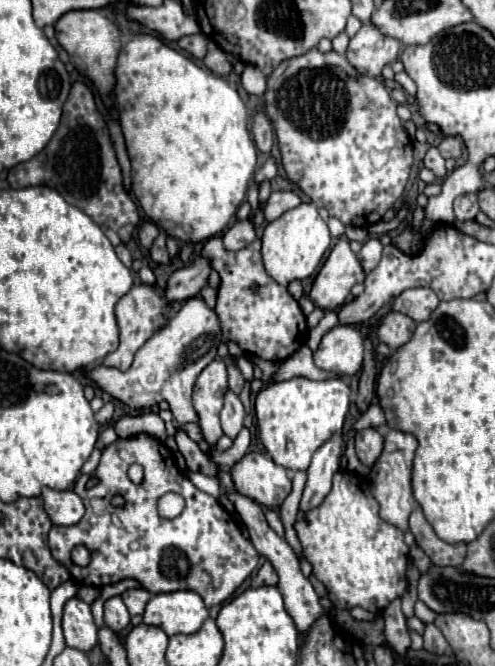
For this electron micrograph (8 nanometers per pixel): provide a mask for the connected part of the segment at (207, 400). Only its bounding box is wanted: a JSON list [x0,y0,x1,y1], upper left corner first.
[192,360,226,446]

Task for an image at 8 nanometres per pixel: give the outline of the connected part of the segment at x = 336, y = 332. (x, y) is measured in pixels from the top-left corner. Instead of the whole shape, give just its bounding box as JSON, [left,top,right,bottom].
[314,326,364,376]

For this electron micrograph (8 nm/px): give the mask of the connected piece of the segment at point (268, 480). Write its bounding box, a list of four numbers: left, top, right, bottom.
[230,452,292,508]

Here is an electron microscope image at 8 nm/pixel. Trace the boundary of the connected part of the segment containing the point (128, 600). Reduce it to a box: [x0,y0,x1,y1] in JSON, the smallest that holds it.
[120,588,152,616]

